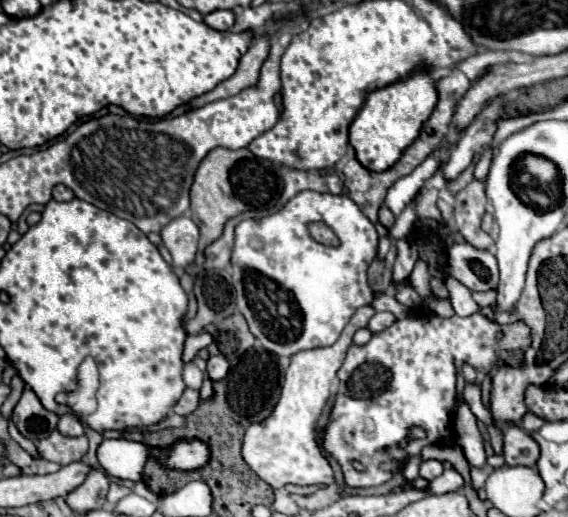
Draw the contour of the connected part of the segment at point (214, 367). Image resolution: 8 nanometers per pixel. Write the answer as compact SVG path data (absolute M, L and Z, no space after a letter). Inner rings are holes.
M223 354L210 356L206 370L212 380L222 380L230 370L230 363Z

